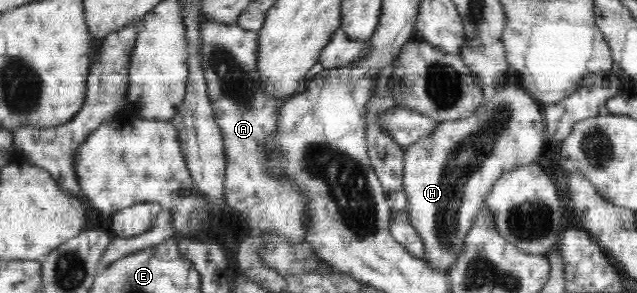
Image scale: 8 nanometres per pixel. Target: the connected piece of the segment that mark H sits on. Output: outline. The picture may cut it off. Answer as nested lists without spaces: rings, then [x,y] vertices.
[[[509,67],[505,72],[503,86],[497,88],[490,97],[469,118],[458,121],[441,121],[431,134],[421,137],[404,149],[403,186],[407,197],[405,212],[424,244],[422,258],[437,272],[448,273],[461,254],[465,236],[490,188],[503,175],[518,167],[529,165],[539,159],[545,142],[543,105],[521,85],[517,72]]]

